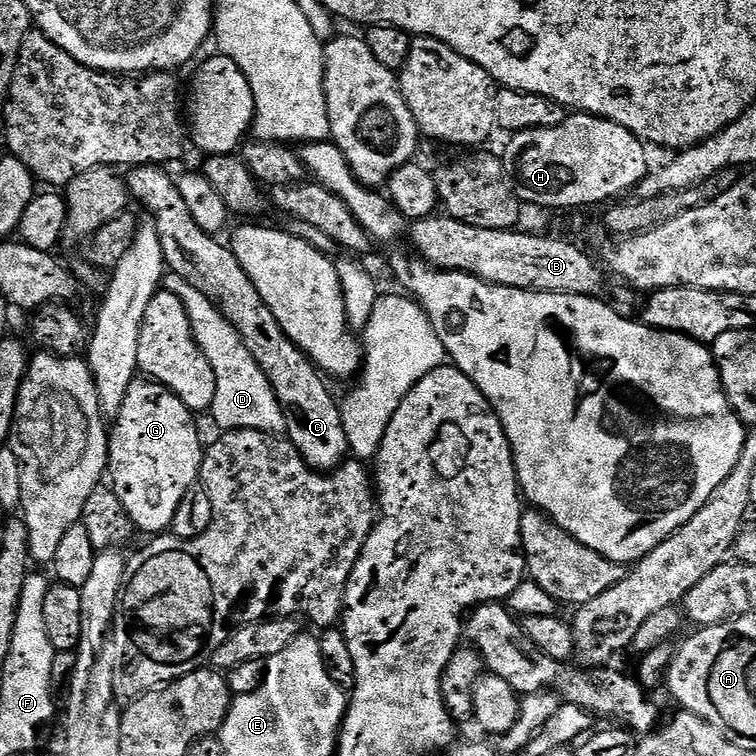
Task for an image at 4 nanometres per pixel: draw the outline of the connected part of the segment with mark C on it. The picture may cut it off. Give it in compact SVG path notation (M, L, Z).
M142 164L127 173L128 191L148 207L151 223L156 225L162 242L167 271L181 276L201 289L205 296L220 309L236 327L244 339L252 357L272 383L276 397L290 413L286 432L300 452L317 472L329 473L340 467L349 455L346 430L342 426L342 414L338 400L332 397L325 379L312 359L292 341L258 292L250 274L242 268L242 262L233 254L227 243L219 244L215 235L206 233L195 221L195 214L180 193L180 185L163 167Z

